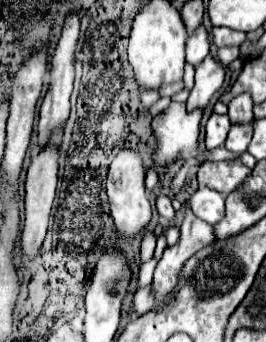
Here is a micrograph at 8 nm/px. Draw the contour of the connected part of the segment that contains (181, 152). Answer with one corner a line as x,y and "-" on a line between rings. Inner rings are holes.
171,102
165,112
159,112
153,118
153,132
157,136
157,148
153,152
155,168
201,154
197,150
201,114
201,110
189,112
183,102

